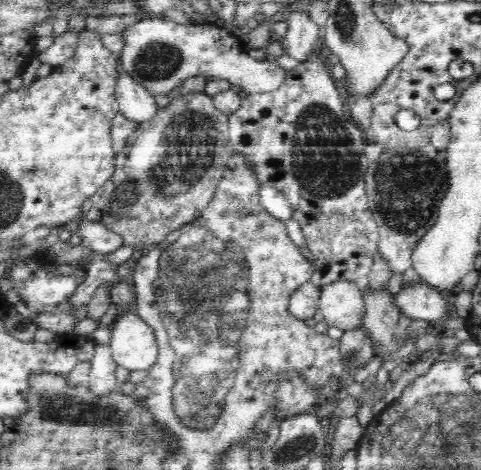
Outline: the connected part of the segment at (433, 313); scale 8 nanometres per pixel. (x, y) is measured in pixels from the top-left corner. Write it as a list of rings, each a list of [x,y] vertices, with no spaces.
[[[408,283],[403,285],[396,295],[396,308],[399,314],[408,316],[411,320],[426,320],[437,327],[448,318],[450,309],[446,307],[444,294],[440,294],[426,283]]]

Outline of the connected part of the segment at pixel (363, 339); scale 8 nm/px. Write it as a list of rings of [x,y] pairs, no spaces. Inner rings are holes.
[[[364,328],[344,331],[340,341],[341,363],[356,373],[374,358],[374,345]]]

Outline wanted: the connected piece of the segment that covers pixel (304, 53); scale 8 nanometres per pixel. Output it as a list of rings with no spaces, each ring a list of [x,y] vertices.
[[[287,11],[287,32],[283,38],[283,49],[290,58],[303,63],[322,41],[323,30],[310,19],[307,11]]]

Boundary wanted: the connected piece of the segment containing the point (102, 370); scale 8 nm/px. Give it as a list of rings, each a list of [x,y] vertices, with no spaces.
[[[96,343],[94,356],[90,361],[91,371],[87,384],[89,390],[97,394],[99,398],[110,394],[110,391],[116,388],[117,367],[116,361],[112,358],[112,352],[110,352],[110,344]]]

